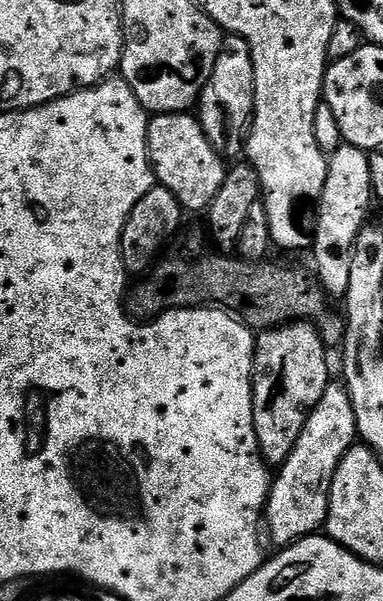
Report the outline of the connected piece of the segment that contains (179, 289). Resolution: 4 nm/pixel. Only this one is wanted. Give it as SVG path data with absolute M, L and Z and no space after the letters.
M203 227L187 228L167 245L150 274L139 281L140 286L127 293L126 308L133 317L155 318L176 308L215 306L235 314L253 330L311 322L320 329L325 345L343 345L344 316L328 309L330 297L309 269L275 264L272 258L241 260L239 255L217 250Z

